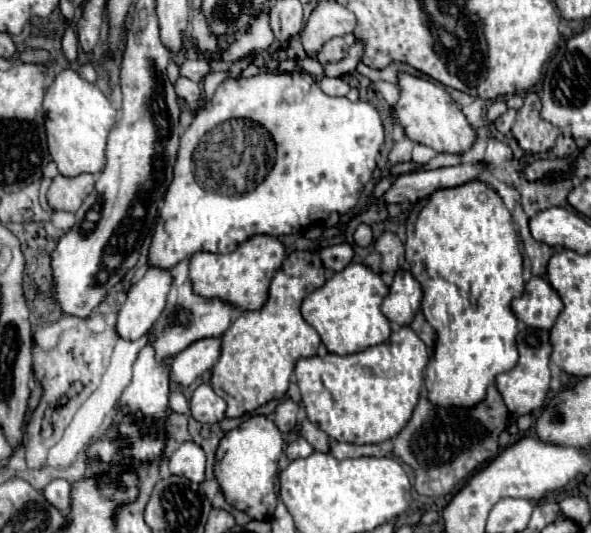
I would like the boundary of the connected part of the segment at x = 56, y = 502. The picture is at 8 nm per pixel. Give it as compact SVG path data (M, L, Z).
M61 478L51 480L51 482L45 486L43 494L45 494L45 498L47 498L55 508L59 508L63 514L69 512L69 508L71 508L71 484L69 484L67 480L61 480Z

